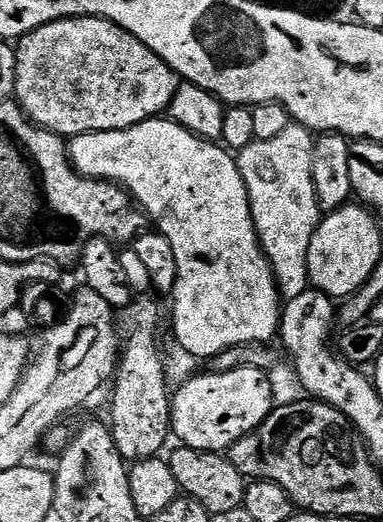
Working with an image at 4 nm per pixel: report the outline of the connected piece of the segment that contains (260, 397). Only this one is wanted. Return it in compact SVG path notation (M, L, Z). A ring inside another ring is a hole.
M241 366L232 372L209 372L190 378L172 394L170 425L173 437L194 450L229 451L240 436L251 434L276 405L271 375L255 366Z

